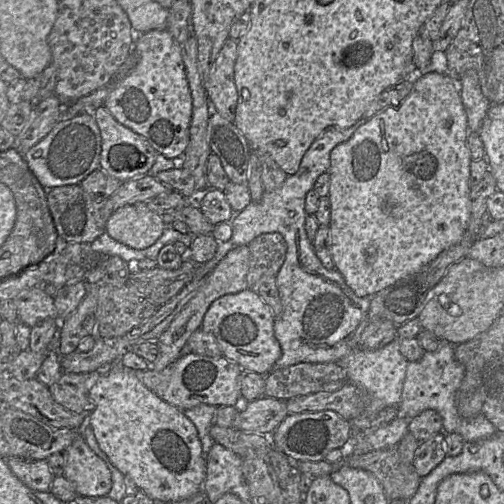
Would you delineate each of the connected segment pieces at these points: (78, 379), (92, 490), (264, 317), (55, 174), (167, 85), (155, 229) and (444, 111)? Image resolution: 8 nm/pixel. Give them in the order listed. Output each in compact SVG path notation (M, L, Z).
M62 373L60 379L49 388L53 398L66 409L89 414L92 411L90 389L95 385L101 373Z
M82 435L62 453L63 476L72 483L78 496L107 496L112 487L112 476L106 463L88 446Z
M247 288L215 300L204 316L201 329L216 337L225 358L237 363L243 370L266 376L282 355L274 334L274 322L271 308L256 292Z
M81 113L72 118L62 118L46 137L28 151L22 153L25 156L29 169L36 176L40 184L48 190L58 186L79 184L93 171L101 168L101 152L102 136L94 113Z
M164 29L137 34L134 51L138 55L136 66L112 88L104 105L117 121L145 137L158 153L170 159L181 158L190 141L193 113L181 49Z
M145 202L117 209L107 221L106 232L114 240L137 250L151 247L167 225Z
M429 71L419 73L413 81L411 92L399 105L389 106L367 120L358 127L349 140L337 145L331 151L329 168L331 255L335 269L342 274L346 284L358 297L372 296L400 279L418 272L441 252L461 241L471 218L469 178L472 158L467 144L469 131L467 115L457 81L450 73Z

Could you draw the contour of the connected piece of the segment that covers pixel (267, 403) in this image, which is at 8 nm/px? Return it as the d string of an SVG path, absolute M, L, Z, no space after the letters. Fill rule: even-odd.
M263 396L250 401L245 409L239 412L234 428L270 437L287 416L286 401Z

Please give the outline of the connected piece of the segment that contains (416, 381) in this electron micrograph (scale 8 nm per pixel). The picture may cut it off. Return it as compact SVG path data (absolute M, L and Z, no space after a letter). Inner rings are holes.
M441 341L437 350L425 351L420 360L408 362L399 404L400 416L412 419L425 410L435 410L442 418L443 433L445 434L447 434L447 426L457 423L457 420L474 420L474 417L462 417L456 405L457 392L465 376L465 367L455 358L455 346L455 344Z

